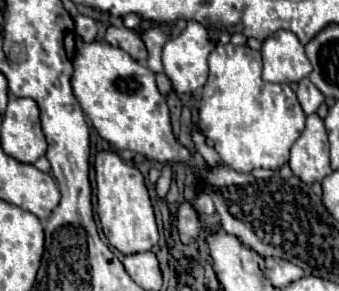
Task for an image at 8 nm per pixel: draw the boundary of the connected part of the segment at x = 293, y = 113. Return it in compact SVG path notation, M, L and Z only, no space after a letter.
M218 45L208 57L208 65L210 75L202 89L198 127L206 139L214 141L224 165L238 173L252 173L254 169L280 169L288 163L290 147L306 123L296 93L288 85L262 81L262 55L250 47Z

